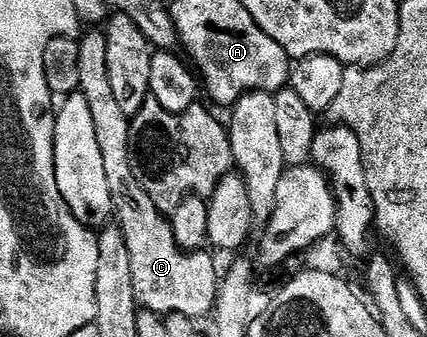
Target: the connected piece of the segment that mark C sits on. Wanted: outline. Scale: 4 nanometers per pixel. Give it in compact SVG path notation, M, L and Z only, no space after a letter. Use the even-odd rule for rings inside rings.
M98 28L91 29L86 33L81 35L78 42L79 82L77 89L87 101L95 125L96 141L100 146L100 156L104 162L104 176L108 178L108 192L112 192L113 217L116 219L118 230L122 233L124 244L128 248L128 264L132 266L134 299L141 309L150 310L159 316L183 314L185 318L201 320L205 314L207 317L213 311L218 296L220 270L218 272L217 268L214 267L213 256L215 257L215 255L213 253L210 253L211 255L206 254L207 252L181 250L172 236L169 217L159 212L156 204L152 204L148 192L144 192L144 188L140 188L136 176L132 176L132 168L130 167L130 118L120 112L119 104L115 101L115 95L112 93L111 81L108 80L105 36L103 31Z

